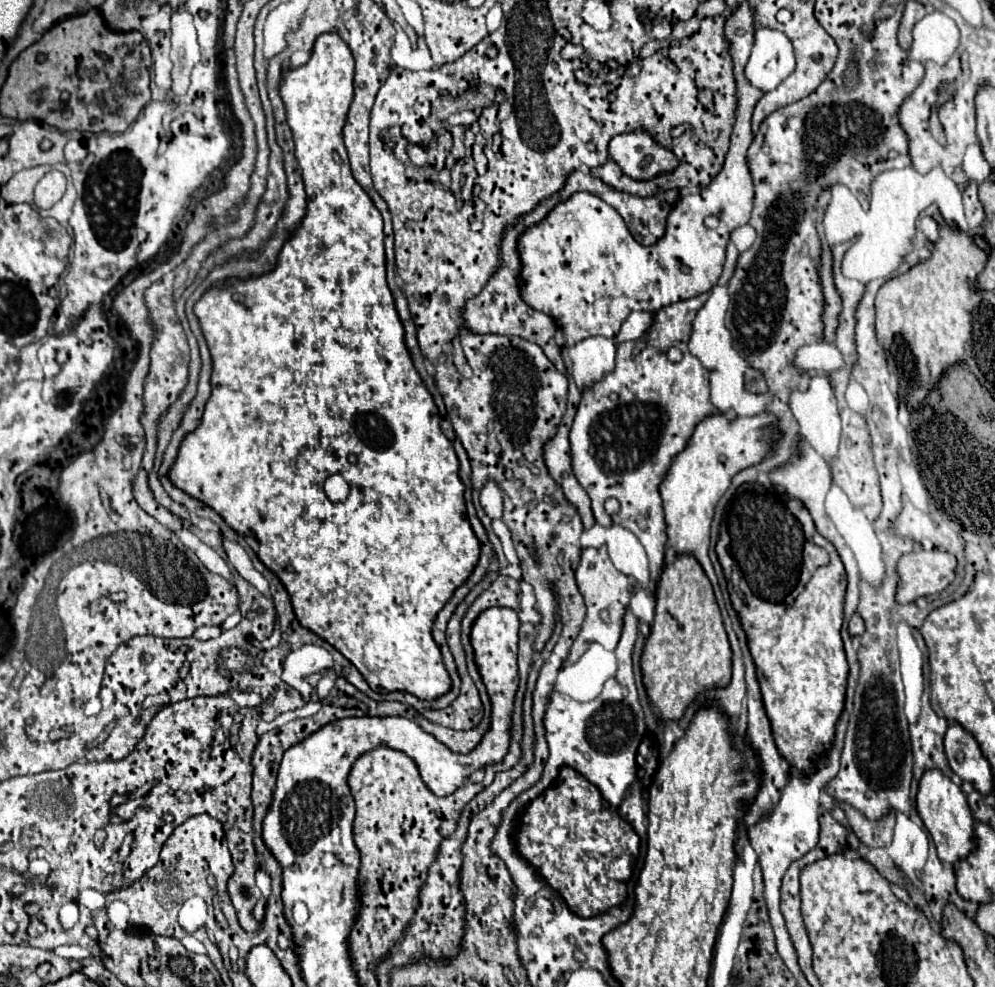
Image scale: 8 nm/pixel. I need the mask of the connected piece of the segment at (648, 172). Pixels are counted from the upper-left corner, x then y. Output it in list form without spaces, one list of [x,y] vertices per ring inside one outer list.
[[[646,131],[616,135],[610,141],[610,157],[634,179],[652,179],[676,167],[676,157],[662,149]]]

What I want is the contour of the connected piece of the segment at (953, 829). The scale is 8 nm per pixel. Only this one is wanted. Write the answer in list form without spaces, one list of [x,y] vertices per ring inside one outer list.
[[[926,769],[926,773],[922,775],[918,783],[916,809],[924,821],[924,827],[932,835],[940,861],[956,865],[974,849],[974,817],[966,803],[966,797],[962,789],[950,777],[938,773],[938,769]]]

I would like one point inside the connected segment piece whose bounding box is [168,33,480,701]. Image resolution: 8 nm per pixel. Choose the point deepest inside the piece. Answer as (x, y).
(310, 367)

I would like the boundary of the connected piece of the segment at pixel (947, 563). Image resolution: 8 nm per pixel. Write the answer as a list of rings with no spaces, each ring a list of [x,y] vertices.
[[[912,551],[896,565],[896,603],[912,603],[918,597],[940,593],[954,579],[956,559],[946,551]]]

